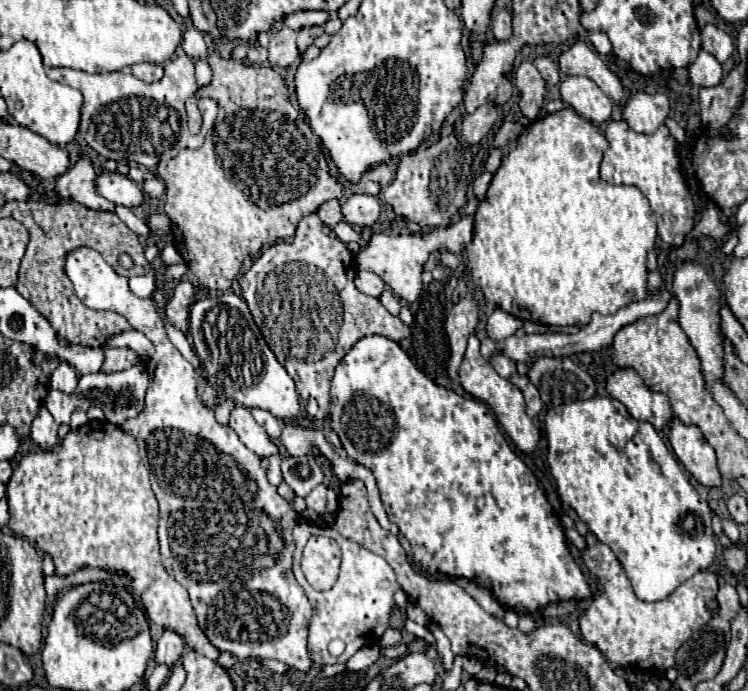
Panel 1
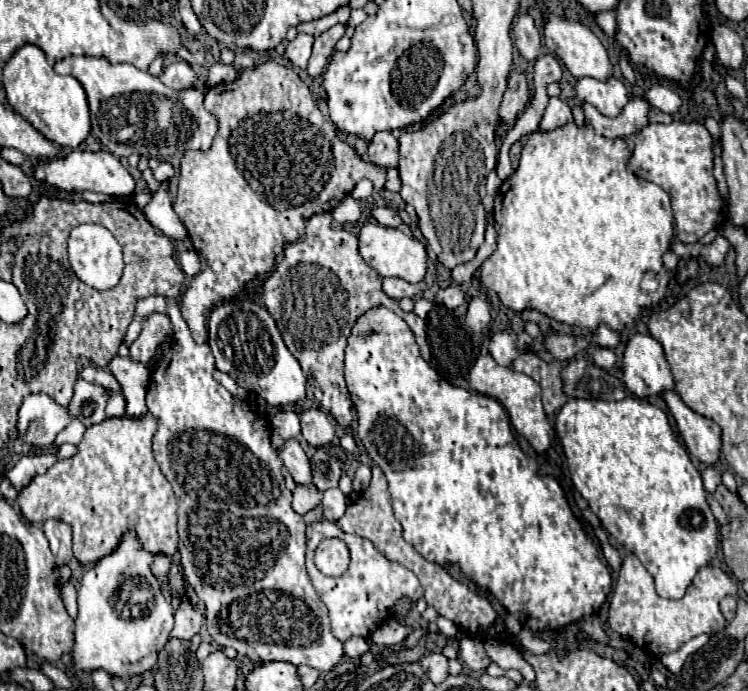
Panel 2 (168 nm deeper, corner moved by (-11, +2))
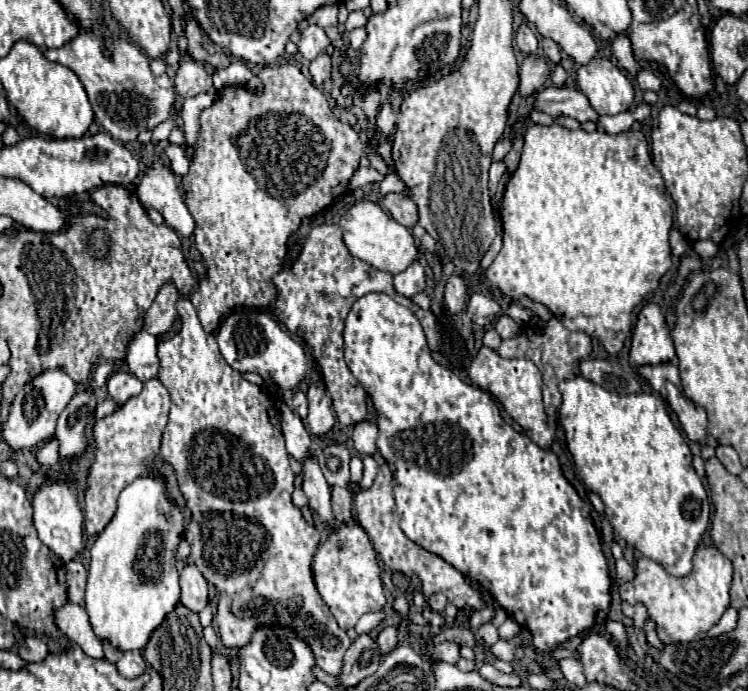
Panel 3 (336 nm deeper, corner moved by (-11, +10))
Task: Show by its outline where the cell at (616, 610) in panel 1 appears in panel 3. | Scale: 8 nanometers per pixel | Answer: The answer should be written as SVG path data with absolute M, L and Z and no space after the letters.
M700 546L694 554L694 568L688 576L670 576L660 564L650 558L640 558L636 562L636 576L620 584L620 598L628 604L644 604L648 618L656 622L656 634L664 644L670 642L690 642L698 634L706 632L720 620L730 604L730 582L732 582L732 562L714 546Z

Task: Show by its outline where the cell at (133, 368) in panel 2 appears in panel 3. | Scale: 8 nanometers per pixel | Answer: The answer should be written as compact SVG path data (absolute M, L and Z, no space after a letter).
M140 330L128 344L126 364L130 374L136 376L140 382L154 378L160 366L156 356L156 338L146 330Z

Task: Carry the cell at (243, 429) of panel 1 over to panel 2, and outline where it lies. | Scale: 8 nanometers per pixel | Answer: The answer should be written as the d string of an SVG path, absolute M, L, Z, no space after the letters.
M288 440L284 450L280 452L280 458L284 460L284 466L288 468L288 472L292 474L296 484L302 486L314 486L312 484L312 468L310 468L310 460L306 456L306 452L302 450L302 446L298 444L298 440Z

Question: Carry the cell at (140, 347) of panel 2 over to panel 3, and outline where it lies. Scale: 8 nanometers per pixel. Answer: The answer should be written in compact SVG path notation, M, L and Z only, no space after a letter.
M170 284L160 288L156 300L152 302L144 318L144 330L148 334L162 336L172 328L174 318L176 318L176 300L178 300L178 294Z

